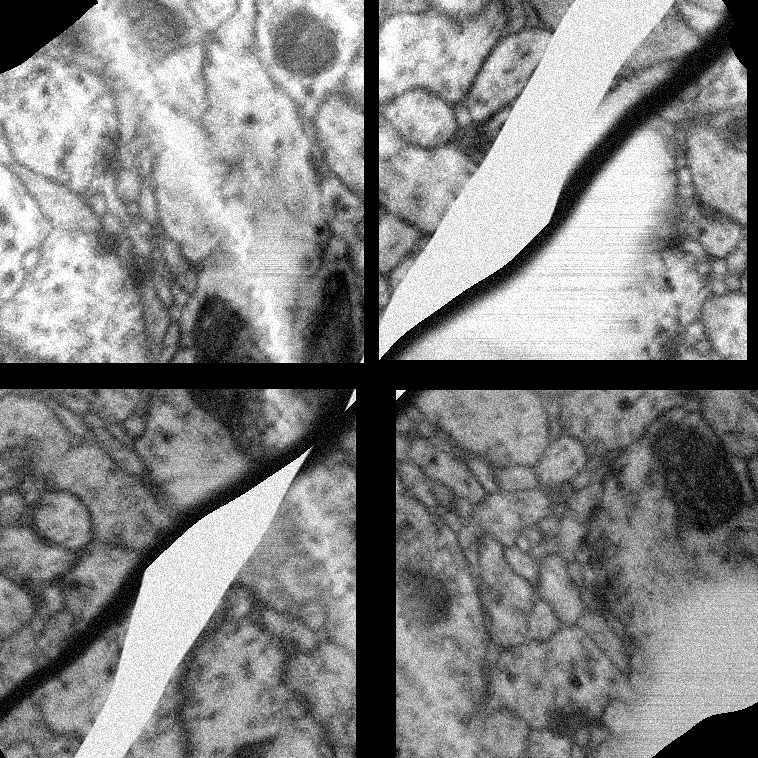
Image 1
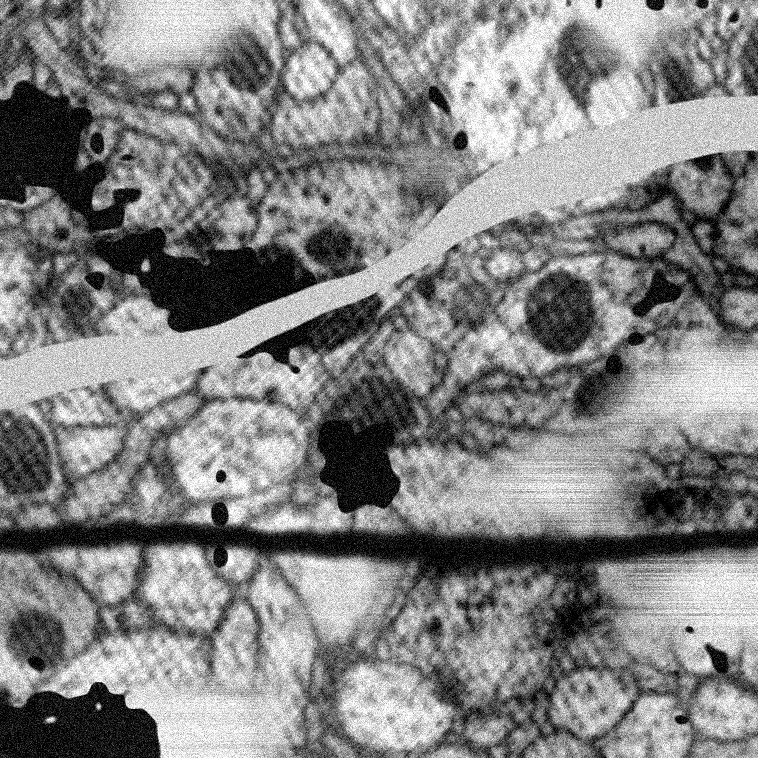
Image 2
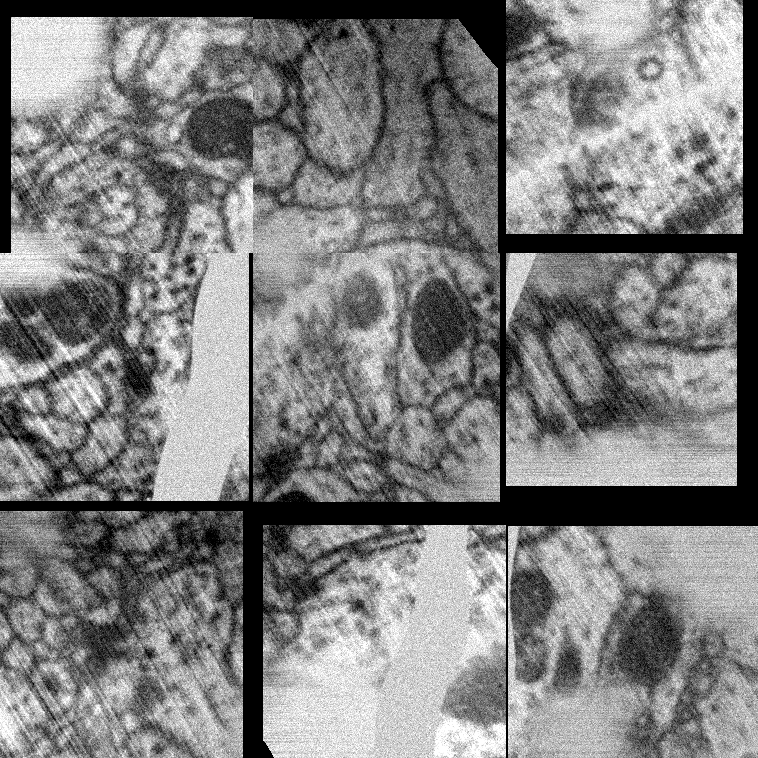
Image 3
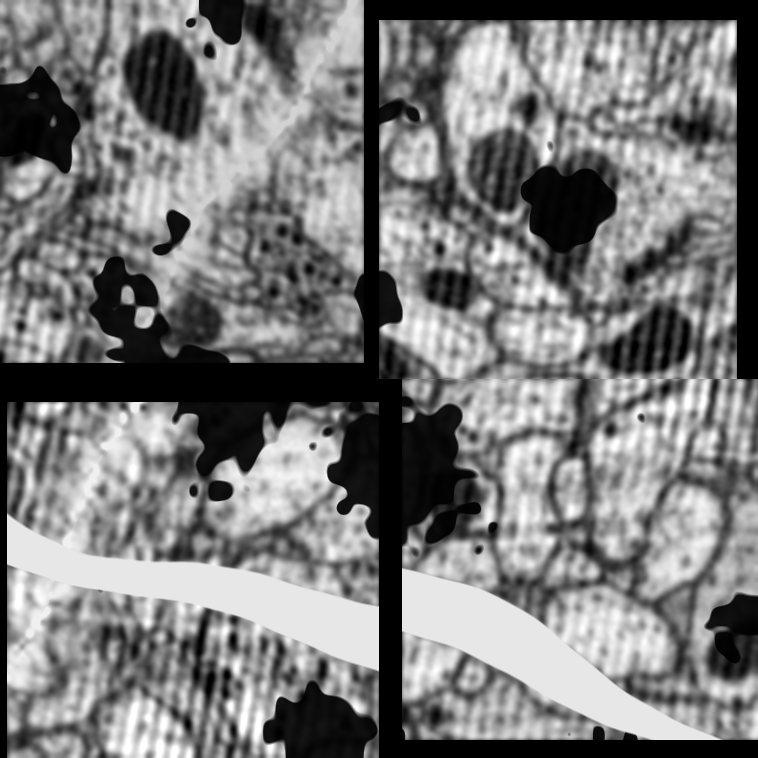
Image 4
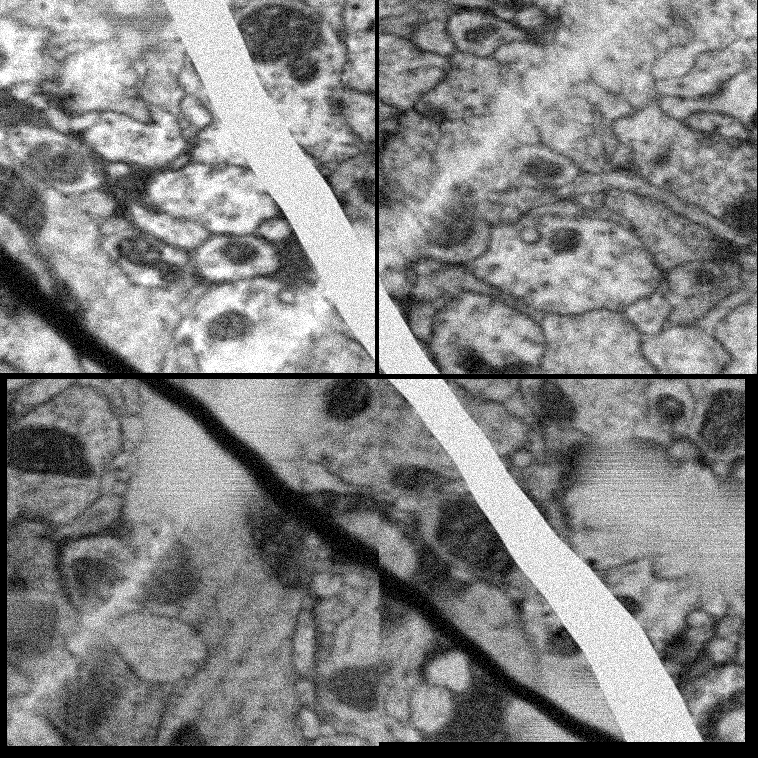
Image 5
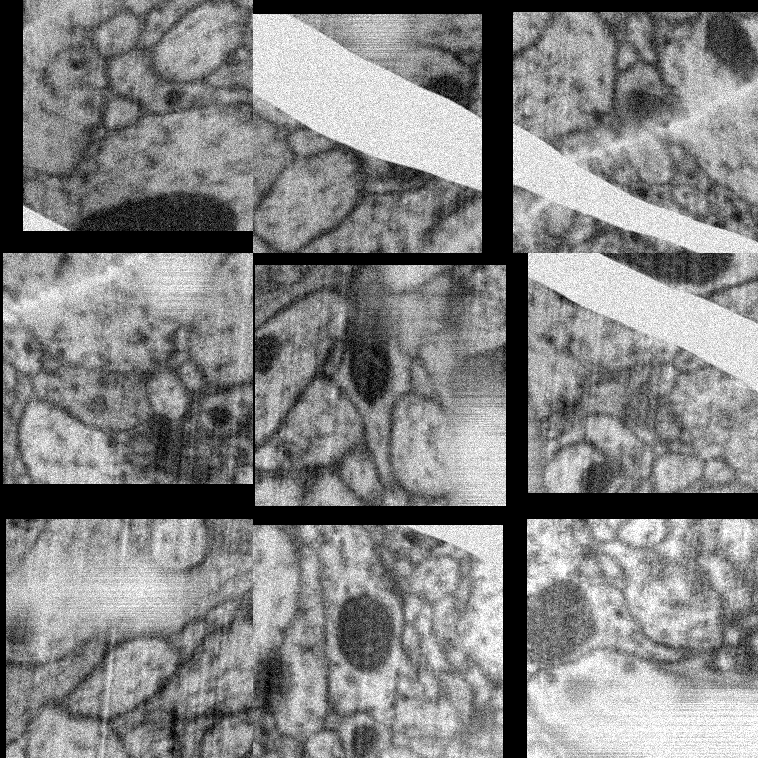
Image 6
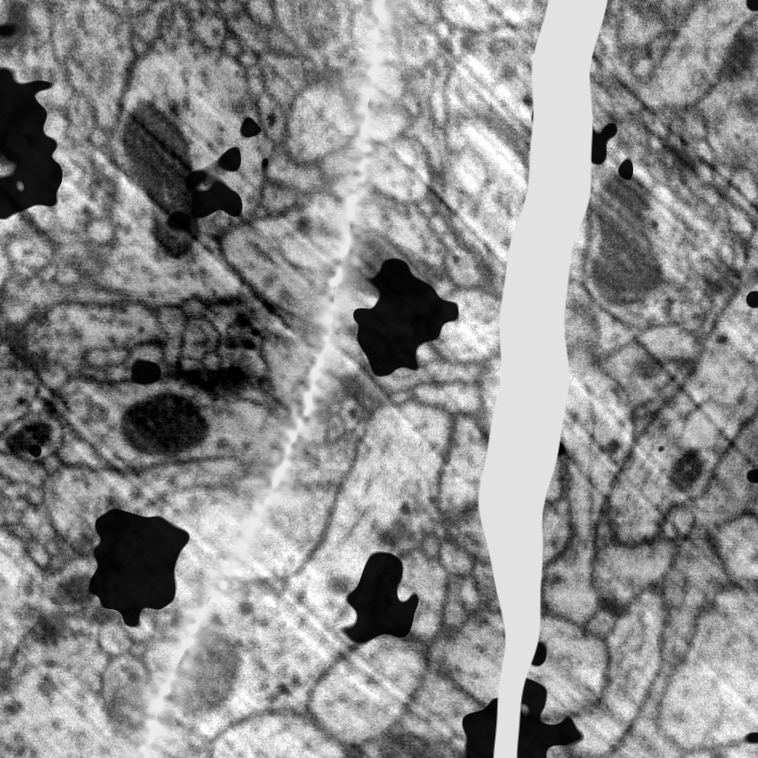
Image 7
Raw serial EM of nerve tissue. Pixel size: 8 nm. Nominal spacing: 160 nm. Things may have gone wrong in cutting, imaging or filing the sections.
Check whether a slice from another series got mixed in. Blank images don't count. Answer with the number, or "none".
5

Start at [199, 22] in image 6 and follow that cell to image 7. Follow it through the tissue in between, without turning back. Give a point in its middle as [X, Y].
[321, 118]

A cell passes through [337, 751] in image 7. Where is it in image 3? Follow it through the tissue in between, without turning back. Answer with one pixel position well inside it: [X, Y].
[731, 49]

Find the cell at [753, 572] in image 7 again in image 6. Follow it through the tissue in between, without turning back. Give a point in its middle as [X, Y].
[178, 540]

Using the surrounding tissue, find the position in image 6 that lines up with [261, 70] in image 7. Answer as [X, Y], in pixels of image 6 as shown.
[231, 105]

